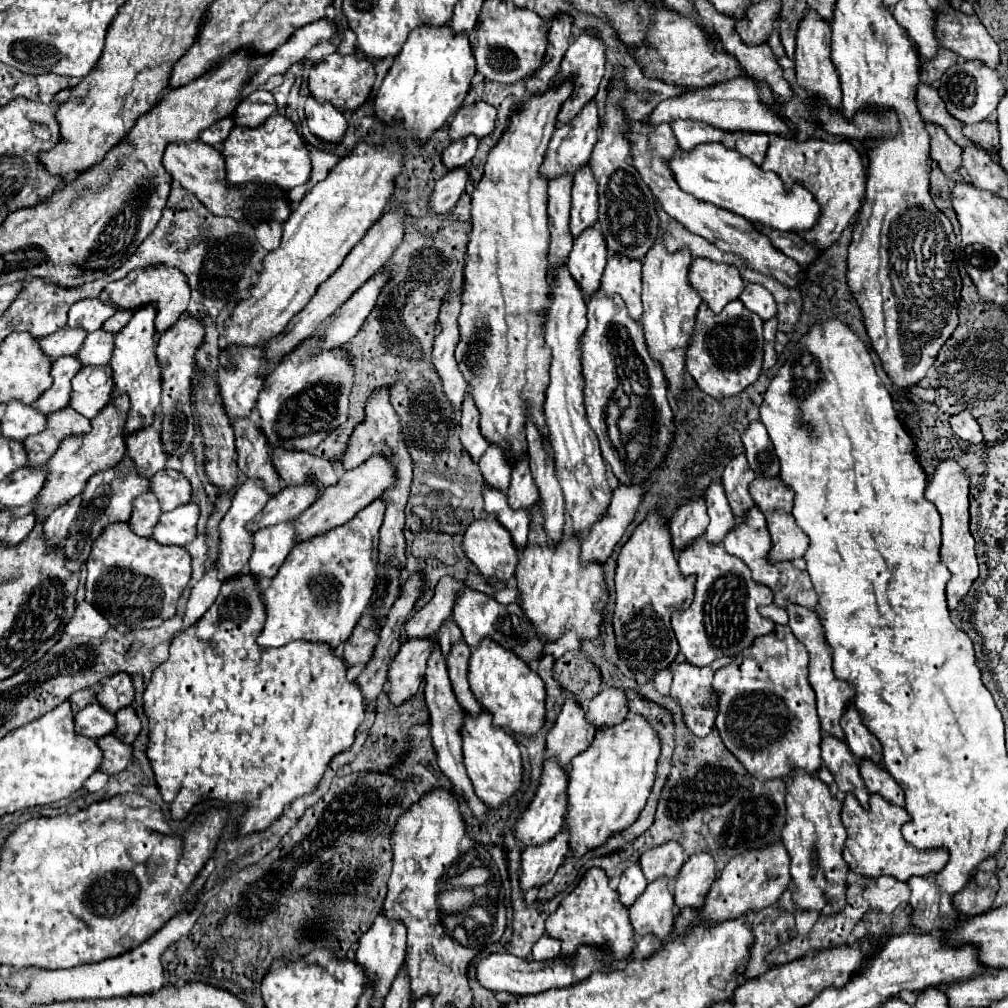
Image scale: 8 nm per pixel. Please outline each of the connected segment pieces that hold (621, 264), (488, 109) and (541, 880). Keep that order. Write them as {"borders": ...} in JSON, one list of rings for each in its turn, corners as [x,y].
{"borders":[[[[612,254],[602,274],[602,290],[606,296],[620,296],[628,308],[632,320],[642,316],[642,262],[628,260],[620,254]]],[[[478,100],[472,104],[464,104],[456,112],[448,132],[452,140],[462,140],[470,134],[476,138],[484,138],[494,130],[494,126],[496,126],[496,108]]],[[[558,832],[542,846],[528,846],[520,856],[520,890],[526,894],[530,888],[540,888],[556,874],[558,866],[568,854],[568,834]]]]}

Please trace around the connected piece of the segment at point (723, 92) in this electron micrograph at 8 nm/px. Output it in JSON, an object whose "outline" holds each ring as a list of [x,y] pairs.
{"outline":[[[750,76],[734,78],[726,84],[712,86],[712,88],[700,88],[694,92],[686,92],[682,96],[664,100],[656,106],[656,110],[650,114],[652,124],[670,122],[670,120],[698,120],[706,122],[714,128],[726,130],[726,132],[766,132],[766,134],[790,134],[786,122],[778,118],[776,112],[770,112],[768,106],[764,106],[758,100],[758,86]]]}

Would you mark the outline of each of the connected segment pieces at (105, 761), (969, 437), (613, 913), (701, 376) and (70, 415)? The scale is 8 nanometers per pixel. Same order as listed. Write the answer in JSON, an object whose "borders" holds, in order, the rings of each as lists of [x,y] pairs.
{"borders":[[[[114,734],[102,736],[98,740],[98,748],[102,750],[102,766],[98,768],[100,772],[106,772],[108,776],[122,772],[132,758],[132,746],[120,742]]],[[[962,410],[960,414],[954,414],[950,418],[950,426],[962,440],[966,440],[970,444],[980,444],[982,442],[980,426],[978,426],[976,418],[970,414],[970,410]]],[[[590,868],[584,874],[584,878],[578,882],[578,886],[572,890],[572,894],[568,894],[564,898],[564,902],[558,906],[558,910],[548,916],[546,936],[542,936],[534,944],[532,958],[536,962],[558,958],[560,956],[558,940],[562,942],[562,954],[566,954],[566,958],[572,958],[580,944],[588,944],[588,946],[594,946],[594,948],[608,950],[612,954],[612,960],[626,960],[632,954],[632,950],[634,950],[634,930],[630,926],[628,908],[624,908],[620,904],[618,892],[610,890],[608,876],[606,876],[604,870]]],[[[740,300],[730,302],[720,314],[714,314],[706,302],[700,306],[696,316],[696,328],[688,348],[686,370],[696,384],[714,398],[726,398],[742,392],[746,386],[756,382],[762,368],[762,336],[764,322],[746,310]]],[[[70,406],[58,412],[52,412],[46,420],[46,428],[40,434],[30,436],[22,442],[28,454],[26,466],[38,468],[46,464],[46,460],[54,454],[54,450],[66,436],[82,436],[88,430],[90,430],[90,420],[86,420],[82,414],[78,414]]]]}

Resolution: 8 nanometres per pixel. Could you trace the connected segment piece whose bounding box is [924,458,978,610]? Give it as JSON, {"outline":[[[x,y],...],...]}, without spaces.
{"outline":[[[940,460],[934,468],[934,474],[928,480],[924,498],[928,502],[932,502],[940,516],[942,516],[942,562],[946,566],[950,566],[950,582],[946,586],[946,598],[950,604],[950,610],[954,610],[958,606],[958,602],[968,594],[972,582],[978,578],[978,560],[974,554],[974,538],[970,534],[968,528],[968,476],[964,474],[964,470],[958,466],[956,460]]]}

